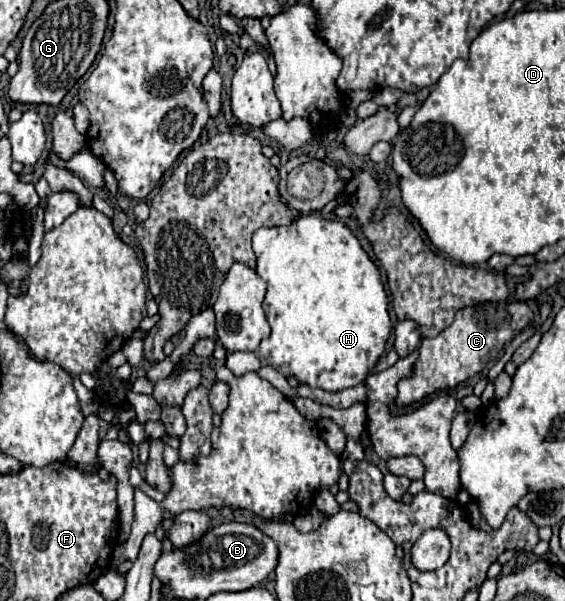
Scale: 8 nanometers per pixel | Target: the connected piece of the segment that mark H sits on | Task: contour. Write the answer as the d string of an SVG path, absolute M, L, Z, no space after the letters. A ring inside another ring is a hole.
M311 213L287 227L261 227L253 235L253 251L257 255L257 275L267 283L263 309L271 325L269 339L255 351L261 365L271 365L285 377L295 375L299 383L325 391L343 391L363 383L385 351L391 319L379 267L353 231L341 221L329 221L319 217L319 213Z

